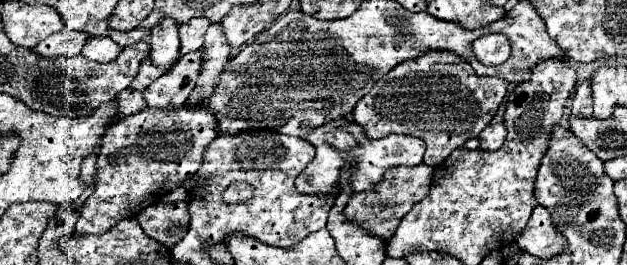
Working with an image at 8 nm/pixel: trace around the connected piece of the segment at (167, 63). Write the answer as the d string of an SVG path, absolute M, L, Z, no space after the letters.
M162 19L150 31L150 55L158 67L172 67L180 59L178 25L174 19Z

